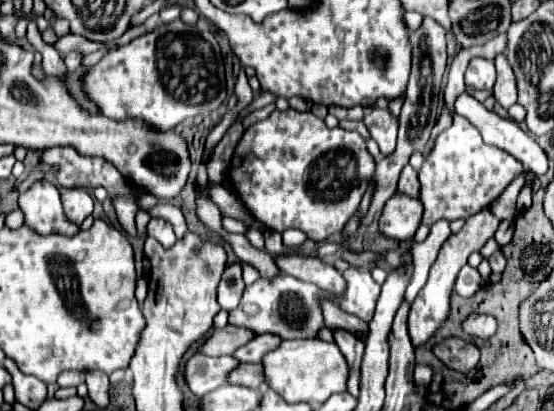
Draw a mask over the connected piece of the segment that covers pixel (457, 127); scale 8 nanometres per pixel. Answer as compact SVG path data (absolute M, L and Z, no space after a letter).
M456 115L452 127L438 135L436 145L426 157L418 175L422 185L420 201L424 205L422 223L432 225L440 219L466 219L482 211L520 173L524 173L522 163L518 163L510 153L486 145L482 141L482 135L478 135L478 129L468 119Z

